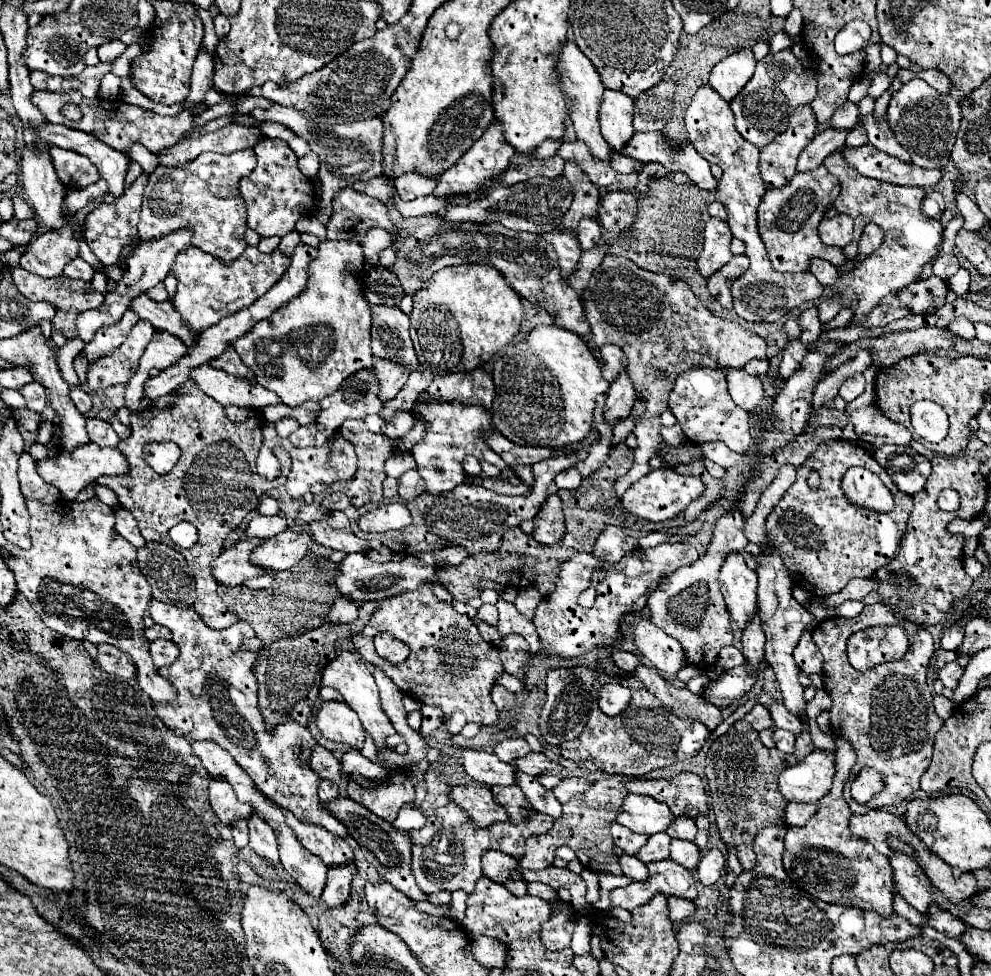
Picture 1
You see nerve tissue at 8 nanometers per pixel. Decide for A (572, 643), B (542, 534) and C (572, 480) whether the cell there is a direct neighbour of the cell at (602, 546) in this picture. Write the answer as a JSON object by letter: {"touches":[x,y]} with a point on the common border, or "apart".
{"A":{"touches":[620,558]},"B":"apart","C":"apart"}

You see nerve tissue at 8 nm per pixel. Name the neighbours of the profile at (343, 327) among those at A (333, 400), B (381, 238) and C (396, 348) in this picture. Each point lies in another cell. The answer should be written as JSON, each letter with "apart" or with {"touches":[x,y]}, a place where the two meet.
{"A":{"touches":[344,381]},"B":{"touches":[363,251]},"C":{"touches":[370,333]}}

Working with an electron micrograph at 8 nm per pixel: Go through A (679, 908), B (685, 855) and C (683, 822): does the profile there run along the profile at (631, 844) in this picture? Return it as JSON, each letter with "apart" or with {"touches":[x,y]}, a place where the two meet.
{"A":"apart","B":"apart","C":"apart"}

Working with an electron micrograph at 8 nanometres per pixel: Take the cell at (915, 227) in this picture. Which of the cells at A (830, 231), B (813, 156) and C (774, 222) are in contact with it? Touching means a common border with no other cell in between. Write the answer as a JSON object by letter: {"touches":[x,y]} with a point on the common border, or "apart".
{"A":{"touches":[852,227]},"B":{"touches":[829,154]},"C":{"touches":[837,178]}}

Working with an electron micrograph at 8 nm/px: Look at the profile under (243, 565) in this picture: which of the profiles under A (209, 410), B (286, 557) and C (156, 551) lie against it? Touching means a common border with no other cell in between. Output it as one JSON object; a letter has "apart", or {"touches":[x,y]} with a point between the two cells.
{"A":{"touches":[215,558]},"B":{"touches":[254,562]},"C":"apart"}

